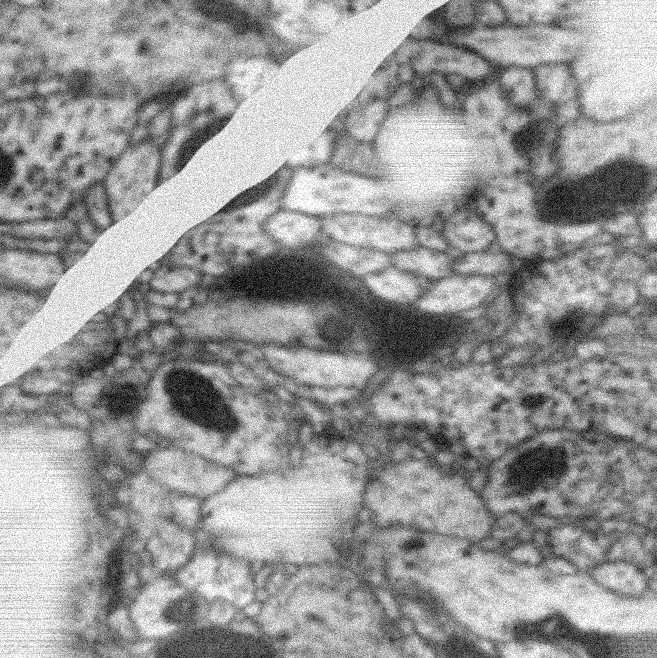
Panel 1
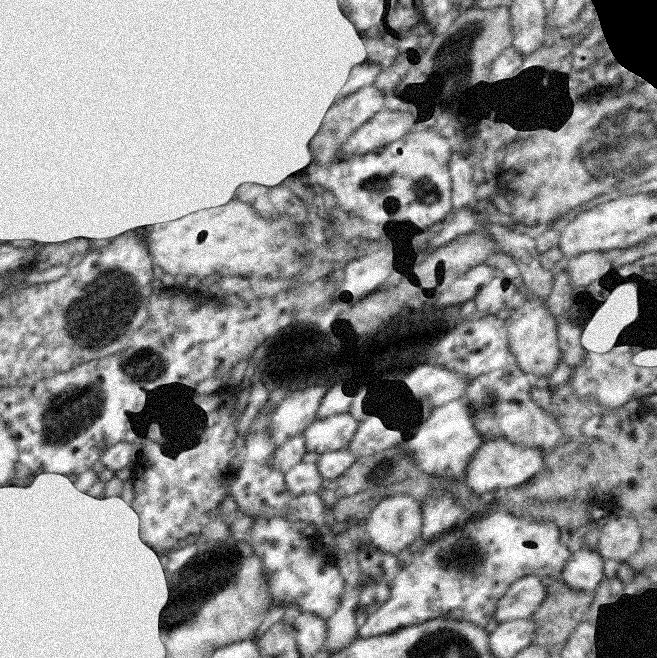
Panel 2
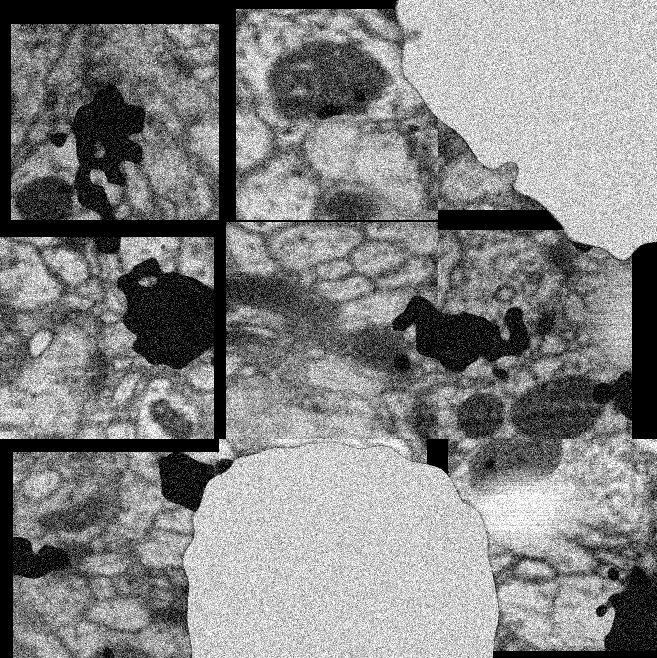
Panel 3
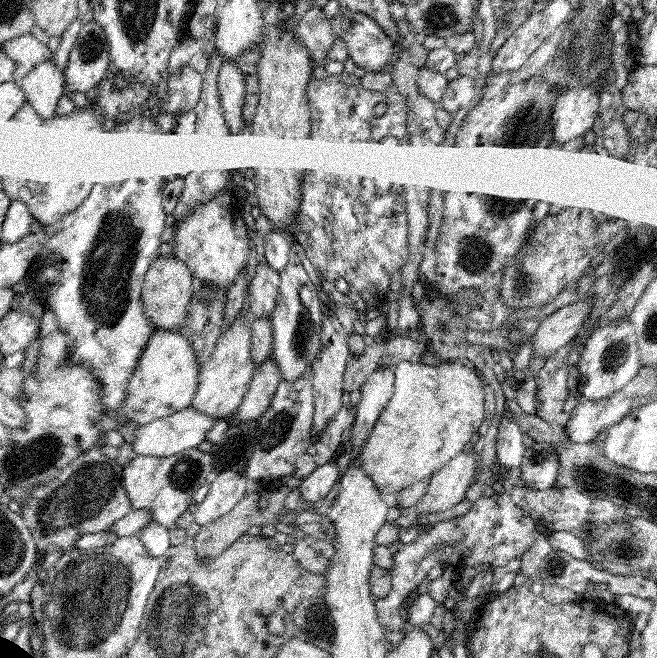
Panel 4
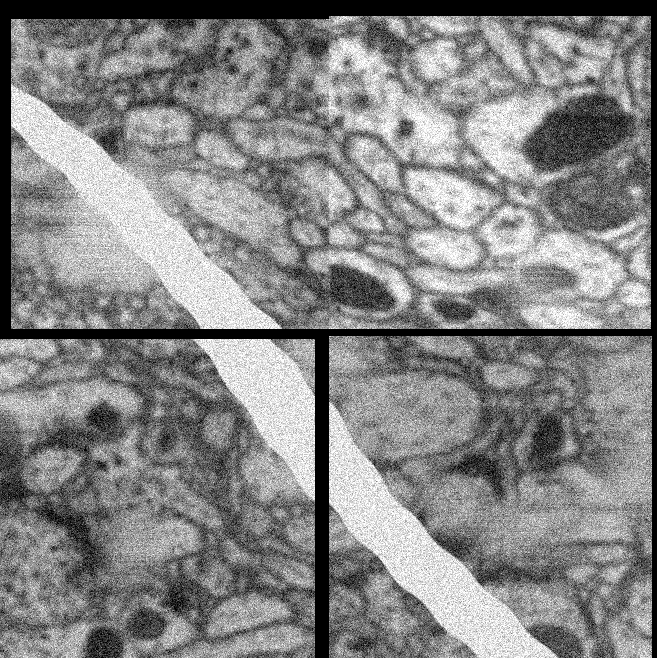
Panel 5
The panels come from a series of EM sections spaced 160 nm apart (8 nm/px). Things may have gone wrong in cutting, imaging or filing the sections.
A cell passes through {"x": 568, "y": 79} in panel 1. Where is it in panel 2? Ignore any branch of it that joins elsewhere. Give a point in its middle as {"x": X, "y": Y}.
{"x": 277, "y": 644}

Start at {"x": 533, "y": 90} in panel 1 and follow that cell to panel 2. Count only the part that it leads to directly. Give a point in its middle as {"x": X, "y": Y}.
{"x": 311, "y": 632}

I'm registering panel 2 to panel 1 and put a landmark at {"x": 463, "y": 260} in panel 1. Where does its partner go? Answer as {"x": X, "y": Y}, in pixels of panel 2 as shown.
{"x": 284, "y": 470}

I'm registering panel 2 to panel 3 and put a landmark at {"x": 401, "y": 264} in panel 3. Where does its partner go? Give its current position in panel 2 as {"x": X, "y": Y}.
{"x": 319, "y": 433}

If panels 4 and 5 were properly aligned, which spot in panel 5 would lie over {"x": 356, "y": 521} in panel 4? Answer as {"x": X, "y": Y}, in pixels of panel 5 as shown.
{"x": 495, "y": 424}

